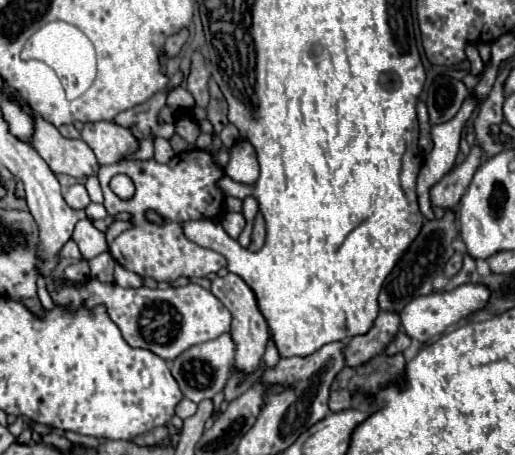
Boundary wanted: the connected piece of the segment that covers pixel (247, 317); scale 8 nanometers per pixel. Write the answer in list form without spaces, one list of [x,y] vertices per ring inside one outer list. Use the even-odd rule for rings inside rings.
[[[226,274],[224,278],[214,278],[212,280],[212,294],[230,310],[232,314],[232,330],[230,336],[236,344],[236,368],[242,372],[254,372],[258,368],[260,358],[264,356],[266,350],[266,342],[268,342],[268,324],[258,308],[256,296],[252,292],[252,288],[236,274]]]

